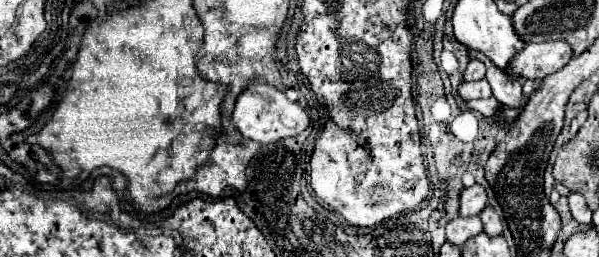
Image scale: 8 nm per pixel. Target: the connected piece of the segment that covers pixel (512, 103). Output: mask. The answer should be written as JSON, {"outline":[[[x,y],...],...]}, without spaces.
{"outline":[[[468,50],[470,58],[482,60],[486,66],[486,80],[492,88],[494,98],[508,106],[508,108],[520,108],[520,98],[522,98],[522,82],[520,80],[510,80],[506,74],[502,74],[502,70],[498,66],[494,66],[482,52],[478,50]]]}

